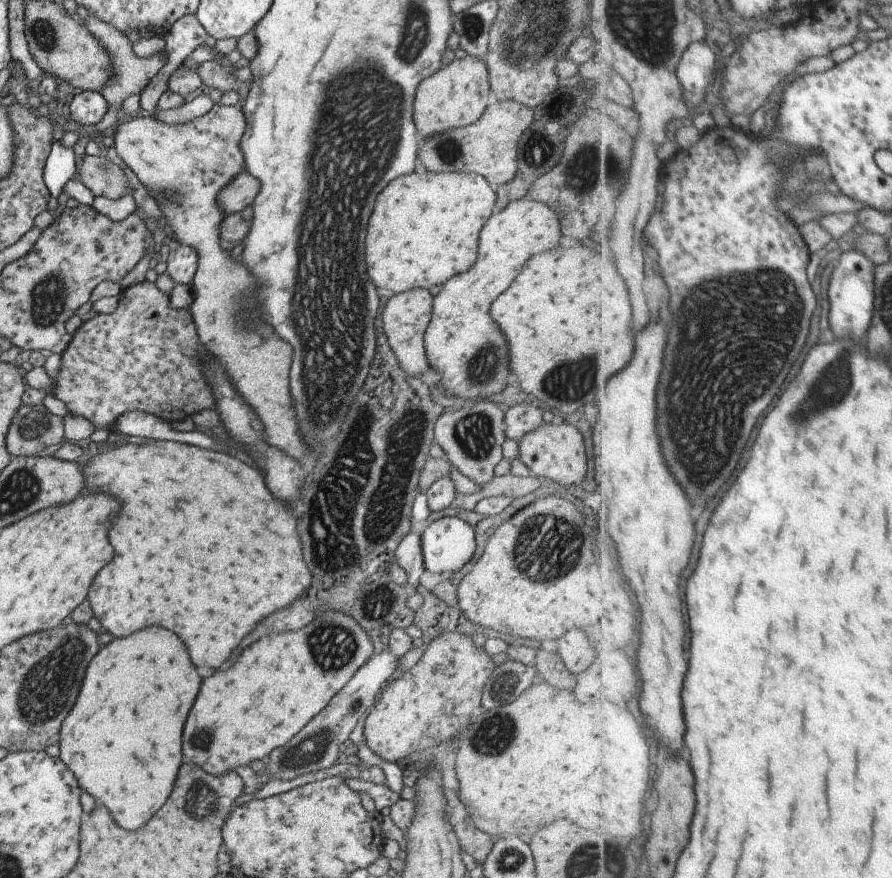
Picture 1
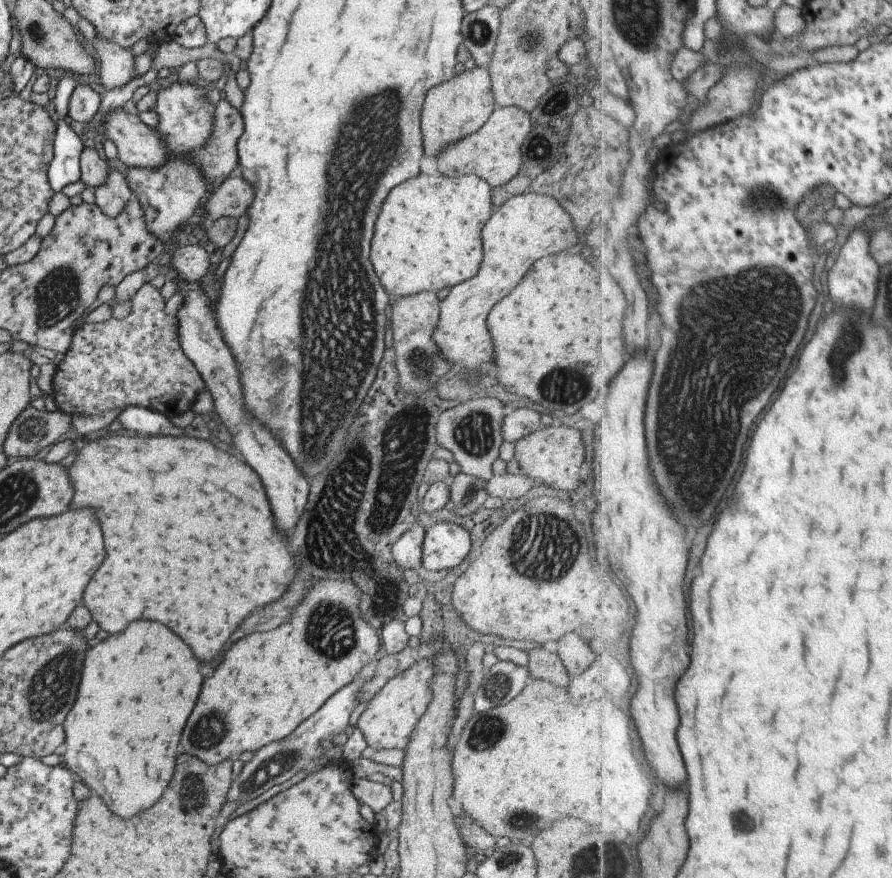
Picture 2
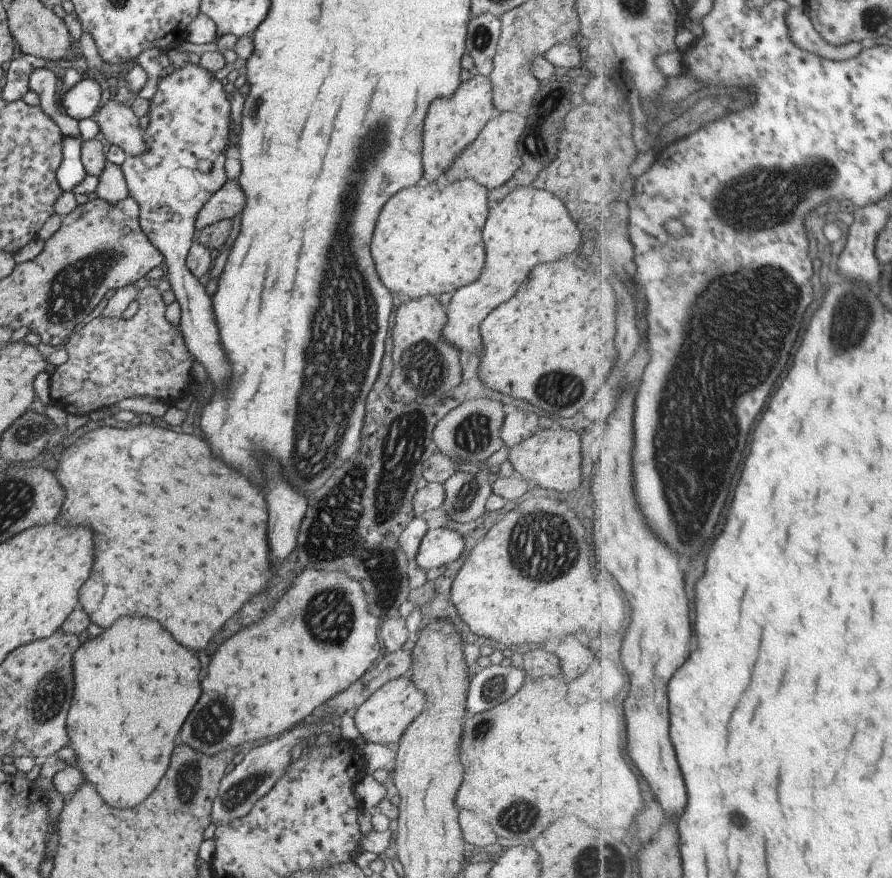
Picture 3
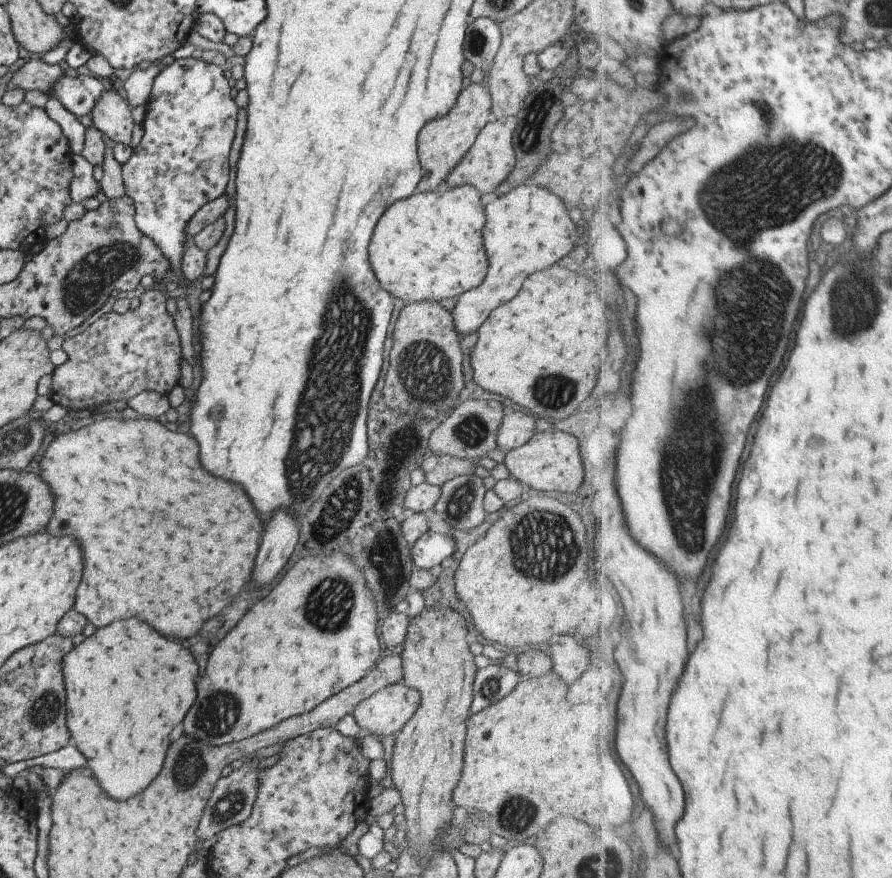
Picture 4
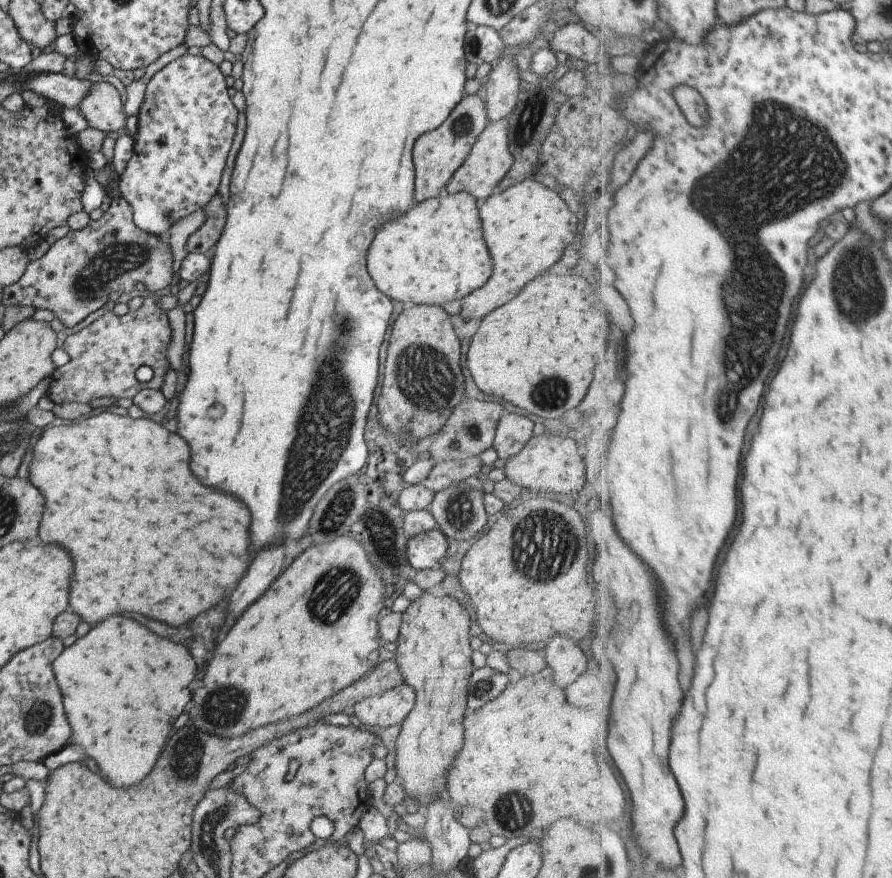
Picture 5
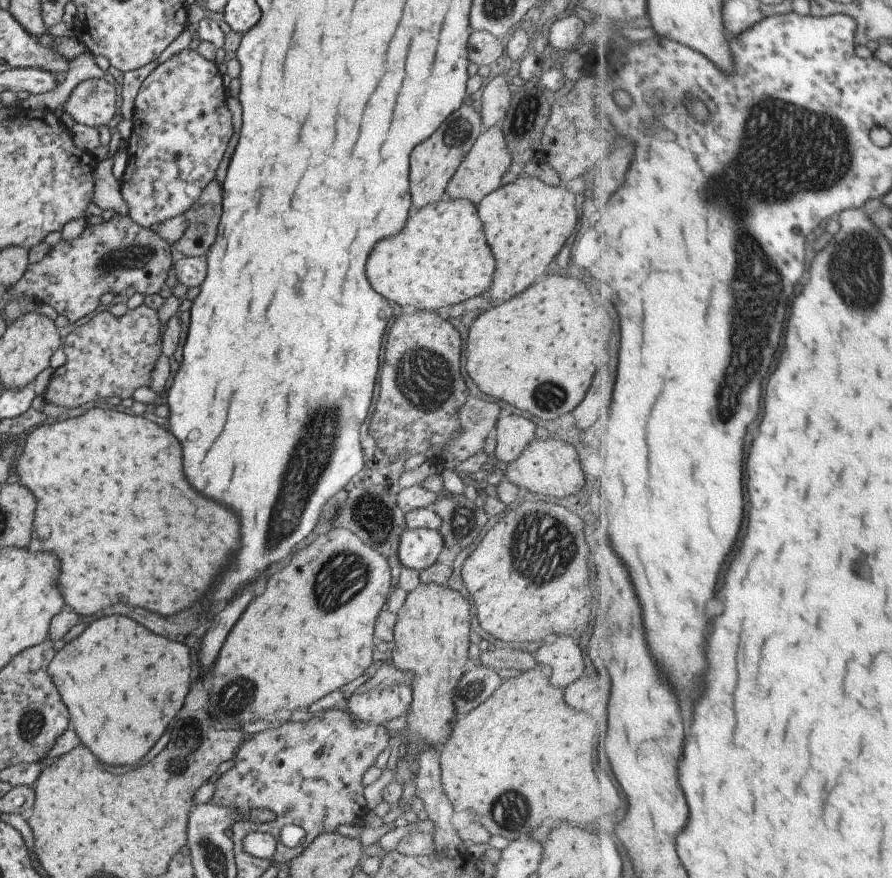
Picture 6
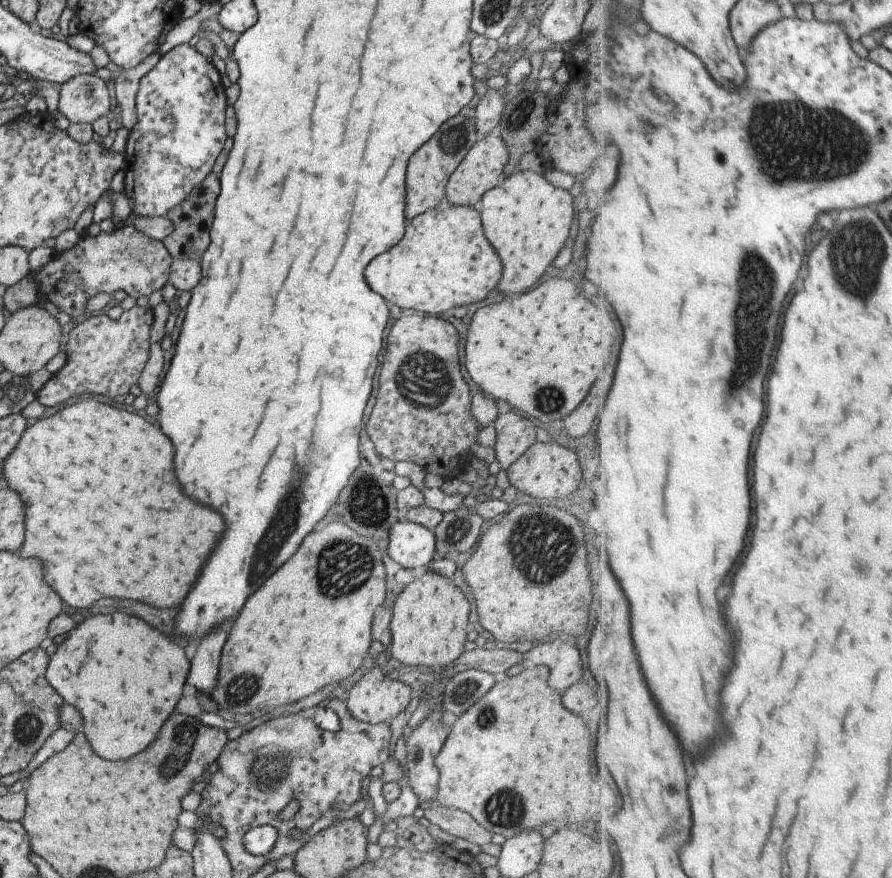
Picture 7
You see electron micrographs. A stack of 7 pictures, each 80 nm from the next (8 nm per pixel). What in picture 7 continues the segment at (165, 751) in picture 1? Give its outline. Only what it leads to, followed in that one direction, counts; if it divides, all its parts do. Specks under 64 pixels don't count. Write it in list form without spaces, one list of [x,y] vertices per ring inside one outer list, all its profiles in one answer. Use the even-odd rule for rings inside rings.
[[[109,614],[89,616],[67,634],[63,646],[59,646],[57,652],[49,658],[44,672],[45,680],[67,704],[79,710],[83,718],[85,738],[89,740],[93,752],[105,760],[125,760],[141,752],[155,738],[155,732],[171,714],[177,698],[181,696],[181,688],[189,670],[183,652],[177,646],[173,646],[165,636],[161,636],[155,628],[151,628],[135,616],[119,620],[119,624]],[[71,638],[79,644],[79,662],[69,660]]]

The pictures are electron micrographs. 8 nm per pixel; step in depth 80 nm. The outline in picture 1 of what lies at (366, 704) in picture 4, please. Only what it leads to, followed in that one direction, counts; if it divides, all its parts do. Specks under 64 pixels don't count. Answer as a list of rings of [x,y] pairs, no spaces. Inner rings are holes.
[[[461,628],[455,632],[443,631],[442,635],[423,647],[419,660],[400,679],[392,681],[383,692],[380,691],[369,716],[363,721],[363,738],[369,750],[383,760],[396,764],[397,759],[409,753],[424,756],[433,746],[455,736],[471,718],[473,708],[479,706],[479,692],[495,668],[483,652],[483,648],[475,648],[469,634]]]

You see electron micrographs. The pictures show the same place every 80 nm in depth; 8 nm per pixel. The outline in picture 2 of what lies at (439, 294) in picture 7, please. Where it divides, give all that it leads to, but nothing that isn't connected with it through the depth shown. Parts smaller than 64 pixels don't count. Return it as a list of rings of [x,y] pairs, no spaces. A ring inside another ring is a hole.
[[[419,174],[415,180],[395,186],[381,206],[369,250],[369,262],[373,264],[381,286],[394,298],[403,298],[417,293],[435,293],[441,288],[451,288],[463,280],[469,280],[481,262],[479,232],[493,210],[491,191],[487,183],[474,174],[455,178]]]

